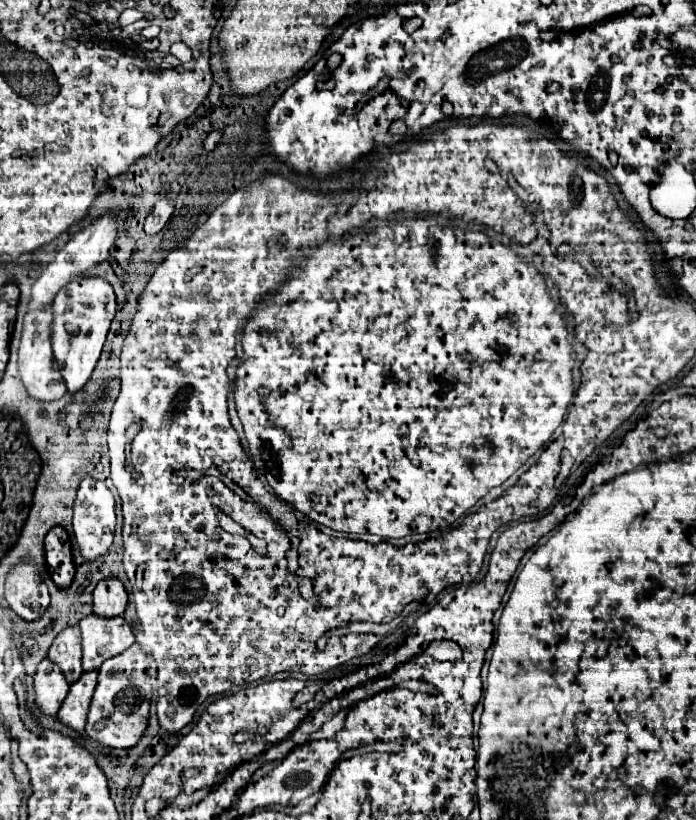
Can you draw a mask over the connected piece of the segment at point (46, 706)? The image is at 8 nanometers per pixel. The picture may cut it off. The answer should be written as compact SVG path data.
M44 658L34 676L34 690L38 710L46 716L56 716L64 698L70 692L70 686L60 674L60 668L52 664L48 658Z

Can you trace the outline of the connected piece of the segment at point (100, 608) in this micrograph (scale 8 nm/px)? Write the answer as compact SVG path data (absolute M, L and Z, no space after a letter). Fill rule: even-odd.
M106 578L94 590L92 612L102 618L122 616L124 608L126 608L126 600L128 600L128 596L126 596L122 582L116 578Z

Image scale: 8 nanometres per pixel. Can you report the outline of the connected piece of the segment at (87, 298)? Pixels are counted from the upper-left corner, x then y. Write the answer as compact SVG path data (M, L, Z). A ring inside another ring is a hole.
M76 278L76 282L72 282L70 286L64 286L64 290L56 294L52 302L54 320L52 320L50 342L54 350L54 360L62 372L62 378L70 394L80 392L88 382L100 358L114 314L116 314L114 290L108 282L100 278Z

